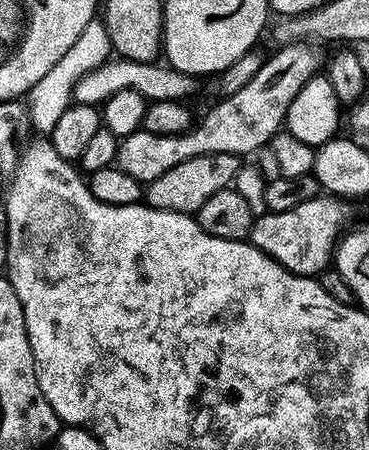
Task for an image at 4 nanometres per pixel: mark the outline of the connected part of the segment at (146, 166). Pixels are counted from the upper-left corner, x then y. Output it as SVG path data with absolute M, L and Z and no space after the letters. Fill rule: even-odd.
M291 42L281 45L278 51L267 57L256 76L244 88L226 97L219 97L215 106L202 118L202 126L191 125L190 129L176 136L156 136L139 128L119 141L116 164L122 171L136 177L144 184L156 176L164 176L168 168L176 168L183 160L192 156L204 156L212 152L228 152L239 156L254 154L262 145L273 143L274 133L283 129L286 113L296 100L296 92L308 84L323 69L323 55L317 54L313 45Z

